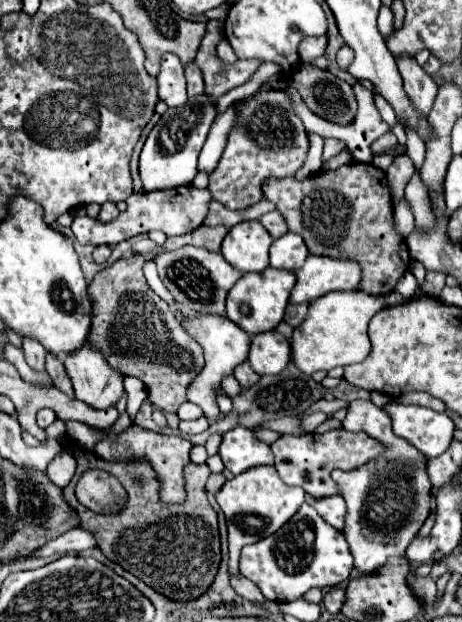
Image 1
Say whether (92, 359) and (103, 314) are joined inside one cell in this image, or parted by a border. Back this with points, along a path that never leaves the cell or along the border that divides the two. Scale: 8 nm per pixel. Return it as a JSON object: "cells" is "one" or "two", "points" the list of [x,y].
{"cells":"two","points":[[88,339],[94,348],[103,353],[104,358],[112,365],[112,368],[115,368],[125,377]]}

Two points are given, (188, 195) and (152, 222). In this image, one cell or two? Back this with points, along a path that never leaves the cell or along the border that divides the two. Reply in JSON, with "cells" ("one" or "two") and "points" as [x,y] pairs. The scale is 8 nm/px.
{"cells":"one","points":[[173,215]]}

